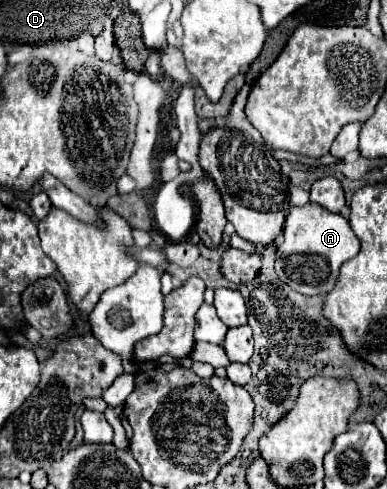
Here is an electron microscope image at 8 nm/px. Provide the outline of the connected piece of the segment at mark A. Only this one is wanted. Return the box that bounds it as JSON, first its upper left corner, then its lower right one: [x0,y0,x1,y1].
[274,203,360,295]

